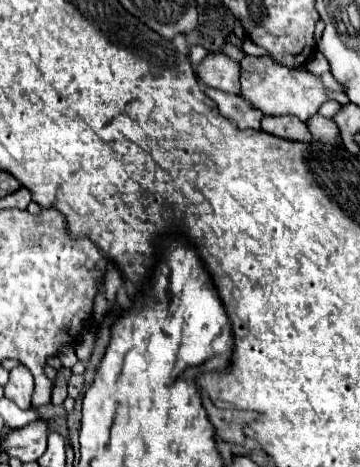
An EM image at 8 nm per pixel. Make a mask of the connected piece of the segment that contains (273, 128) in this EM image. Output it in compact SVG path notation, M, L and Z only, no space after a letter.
M282 115L282 117L264 117L262 119L262 129L270 135L284 137L290 141L312 141L312 135L298 117L294 115Z

